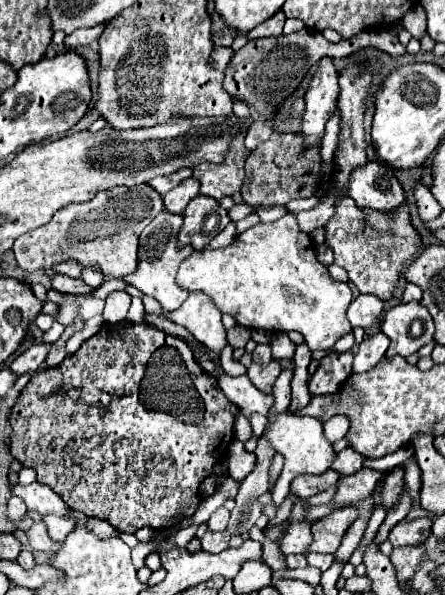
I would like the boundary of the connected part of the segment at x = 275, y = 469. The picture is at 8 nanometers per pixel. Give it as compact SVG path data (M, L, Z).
M276 453L274 455L272 465L270 466L269 473L270 473L270 485L269 485L269 491L271 492L274 488L275 482L278 478L278 476L281 473L281 470L284 465L284 458L281 454Z

